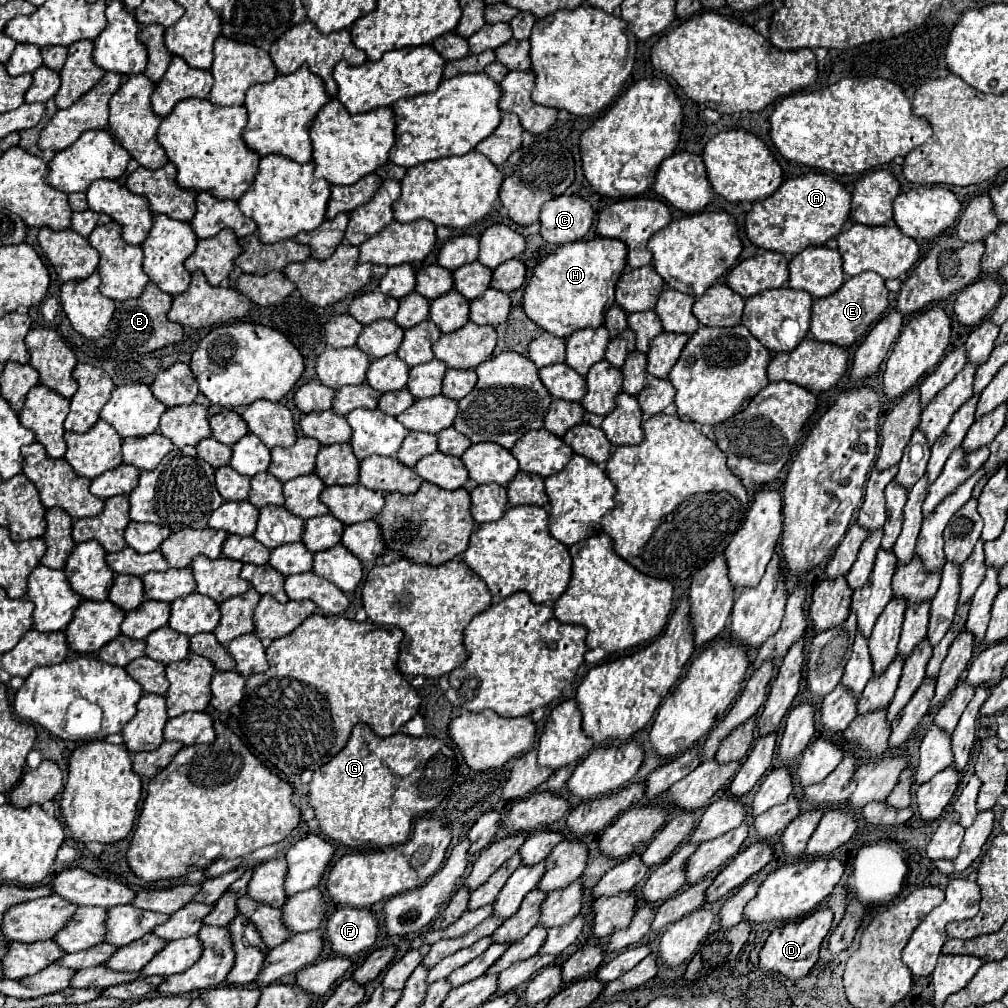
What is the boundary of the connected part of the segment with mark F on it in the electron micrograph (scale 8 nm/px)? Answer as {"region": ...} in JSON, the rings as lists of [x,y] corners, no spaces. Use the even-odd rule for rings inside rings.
{"region":[[[337,908],[327,920],[325,940],[339,956],[353,956],[367,950],[377,938],[377,922],[371,910]]]}

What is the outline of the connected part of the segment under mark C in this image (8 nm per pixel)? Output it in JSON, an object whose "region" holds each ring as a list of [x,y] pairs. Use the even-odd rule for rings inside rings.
{"region":[[[559,196],[543,206],[539,220],[545,242],[575,242],[589,232],[593,224],[593,206],[581,196]]]}

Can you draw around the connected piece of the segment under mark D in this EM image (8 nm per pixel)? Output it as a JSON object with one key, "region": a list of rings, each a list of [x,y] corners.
{"region":[[[823,908],[805,916],[799,922],[789,922],[781,928],[775,928],[759,952],[759,968],[779,972],[791,980],[807,976],[807,972],[813,968],[813,964],[819,958],[819,948],[831,928],[831,922],[833,922],[833,912],[829,908]]]}

